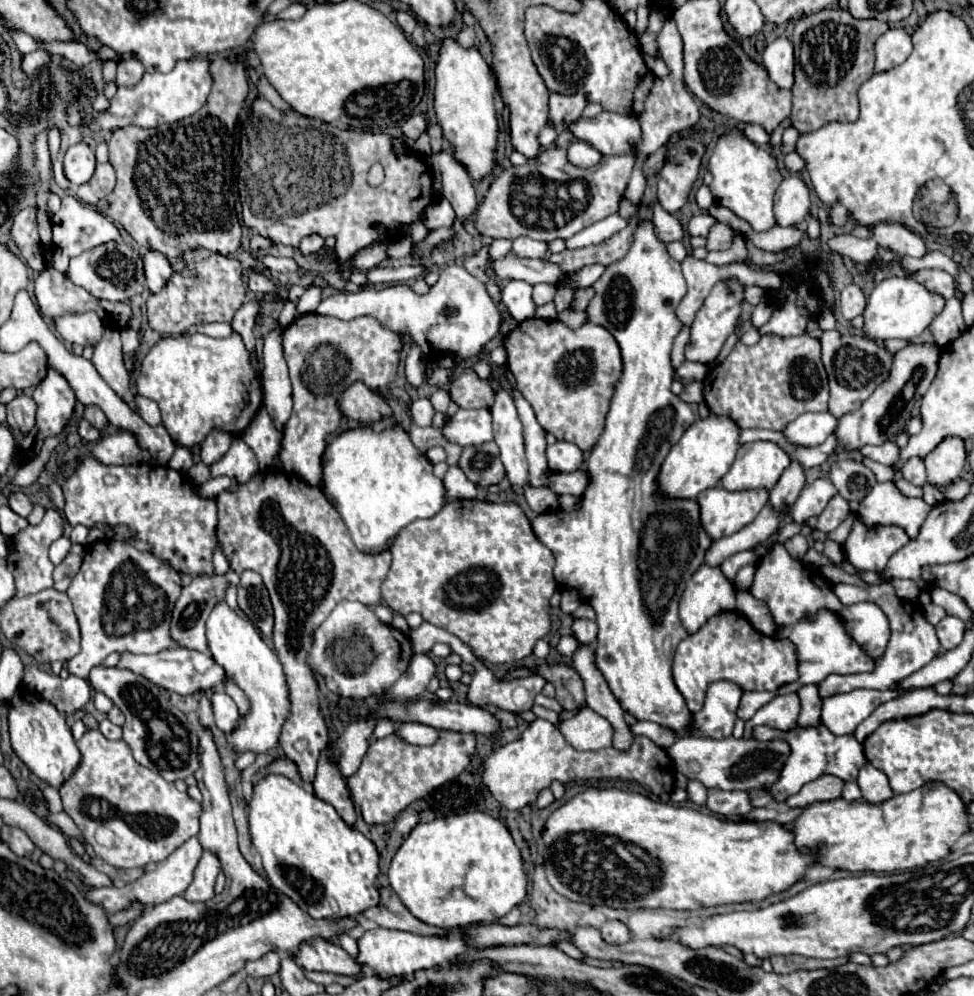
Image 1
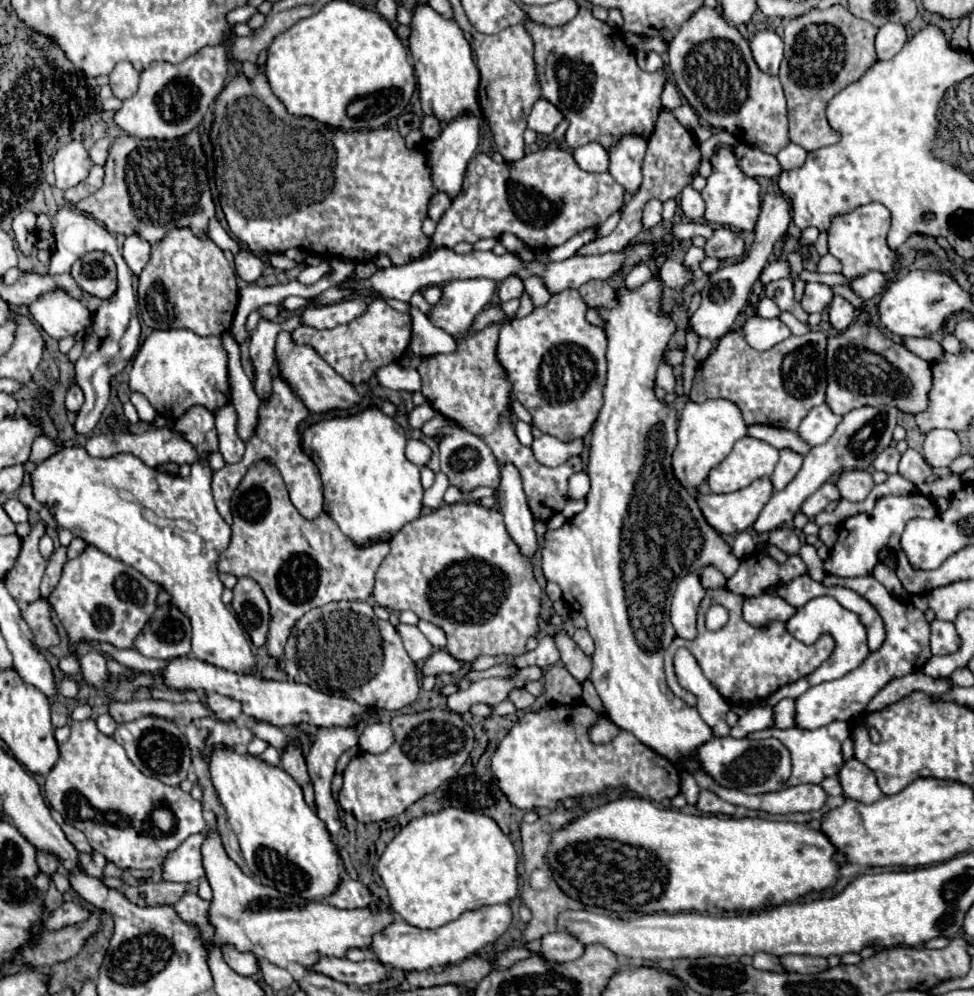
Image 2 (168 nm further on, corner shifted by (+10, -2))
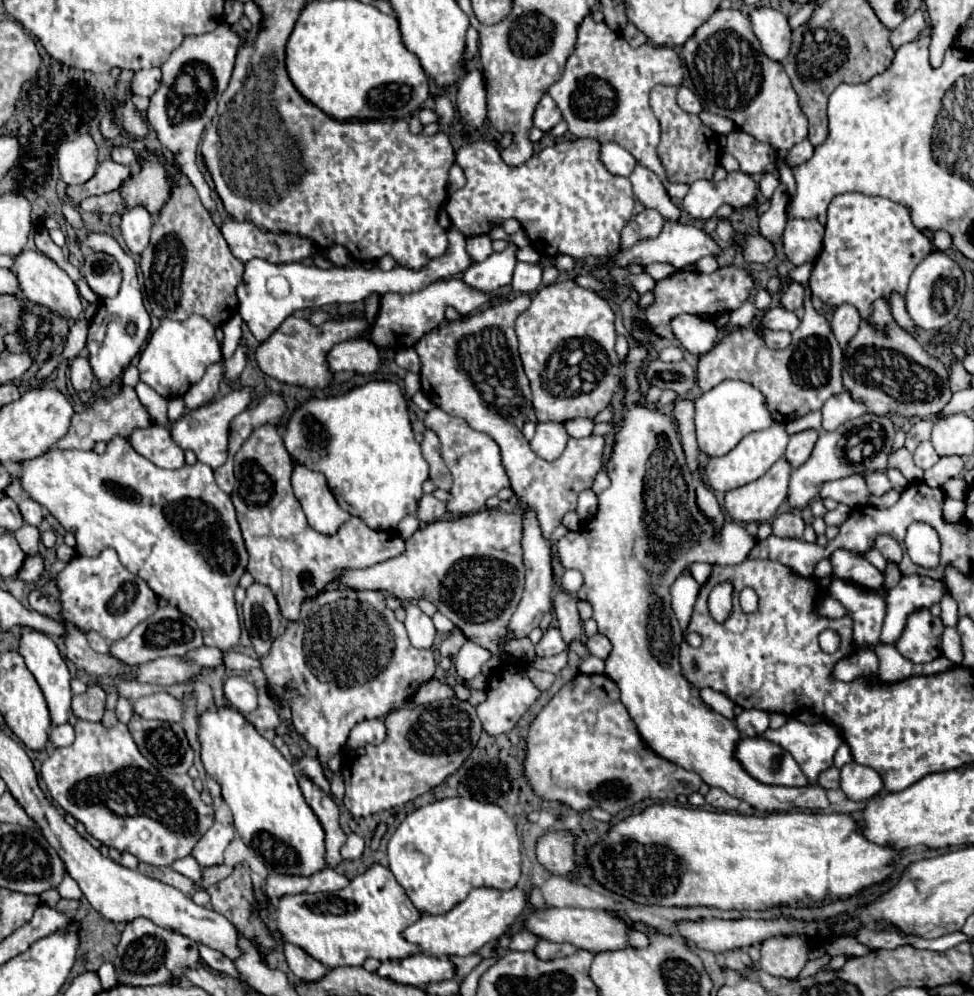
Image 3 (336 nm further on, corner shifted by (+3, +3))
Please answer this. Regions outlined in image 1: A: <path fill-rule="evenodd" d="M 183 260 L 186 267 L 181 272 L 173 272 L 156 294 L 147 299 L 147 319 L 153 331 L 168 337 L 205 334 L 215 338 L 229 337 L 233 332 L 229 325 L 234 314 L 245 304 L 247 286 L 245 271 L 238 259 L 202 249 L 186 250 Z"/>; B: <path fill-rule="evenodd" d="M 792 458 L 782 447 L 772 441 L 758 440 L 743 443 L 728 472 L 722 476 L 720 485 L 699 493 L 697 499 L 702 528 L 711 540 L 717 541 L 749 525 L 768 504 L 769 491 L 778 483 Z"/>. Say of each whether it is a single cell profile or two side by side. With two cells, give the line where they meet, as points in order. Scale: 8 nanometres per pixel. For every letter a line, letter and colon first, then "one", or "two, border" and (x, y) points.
A: two, border (228, 324), (218, 321), (197, 323), (191, 325), (181, 335)
B: two, border (720, 485), (731, 491), (751, 488), (765, 488), (768, 491)

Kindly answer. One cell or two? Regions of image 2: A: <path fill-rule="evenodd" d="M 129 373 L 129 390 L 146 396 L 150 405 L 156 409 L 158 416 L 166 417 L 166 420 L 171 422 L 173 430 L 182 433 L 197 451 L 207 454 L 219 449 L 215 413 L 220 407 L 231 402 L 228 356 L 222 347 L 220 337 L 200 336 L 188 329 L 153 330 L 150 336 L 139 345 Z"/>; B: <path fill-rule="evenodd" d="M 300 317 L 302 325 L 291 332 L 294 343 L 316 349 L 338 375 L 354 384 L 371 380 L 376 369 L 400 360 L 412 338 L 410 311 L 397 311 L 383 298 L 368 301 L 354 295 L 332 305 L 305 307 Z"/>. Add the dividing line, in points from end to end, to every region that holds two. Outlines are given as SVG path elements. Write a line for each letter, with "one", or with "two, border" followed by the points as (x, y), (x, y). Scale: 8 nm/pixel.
A: two, border (214, 414), (206, 406), (193, 405), (179, 417), (170, 421)
B: two, border (369, 301), (359, 316), (333, 328), (318, 329), (302, 325)

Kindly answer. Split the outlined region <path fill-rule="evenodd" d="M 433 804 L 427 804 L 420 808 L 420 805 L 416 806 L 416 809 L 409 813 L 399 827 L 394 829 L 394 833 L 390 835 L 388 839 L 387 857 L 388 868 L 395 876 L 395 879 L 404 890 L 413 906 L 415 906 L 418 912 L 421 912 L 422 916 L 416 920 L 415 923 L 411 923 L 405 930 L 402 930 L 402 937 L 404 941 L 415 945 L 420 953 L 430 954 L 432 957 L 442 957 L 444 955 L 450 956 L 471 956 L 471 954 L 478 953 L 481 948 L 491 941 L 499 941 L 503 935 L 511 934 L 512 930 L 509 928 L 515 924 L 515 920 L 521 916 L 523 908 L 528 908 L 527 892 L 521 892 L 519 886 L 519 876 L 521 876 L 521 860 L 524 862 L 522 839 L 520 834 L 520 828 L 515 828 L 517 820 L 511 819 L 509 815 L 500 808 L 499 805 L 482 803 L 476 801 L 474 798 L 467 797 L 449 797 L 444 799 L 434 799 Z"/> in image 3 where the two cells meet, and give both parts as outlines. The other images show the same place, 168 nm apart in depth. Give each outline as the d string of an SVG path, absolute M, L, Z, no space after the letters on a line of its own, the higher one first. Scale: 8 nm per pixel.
M449 797L434 801L423 808L417 805L388 839L388 868L416 910L421 914L439 916L463 902L474 888L505 891L519 886L517 880L521 876L521 860L524 862L524 858L520 828L515 828L517 820L511 819L499 805L482 803L474 798Z
M521 886L511 888L511 890L494 890L493 888L474 888L469 892L467 898L463 902L459 902L447 914L439 916L432 916L429 914L422 914L415 923L411 923L405 930L402 930L402 937L404 941L415 945L420 953L430 954L432 957L442 957L444 955L450 956L471 956L471 954L478 953L481 948L491 941L499 941L503 935L511 934L512 930L509 928L515 924L515 920L521 916L523 908L528 908L527 892L520 890Z

